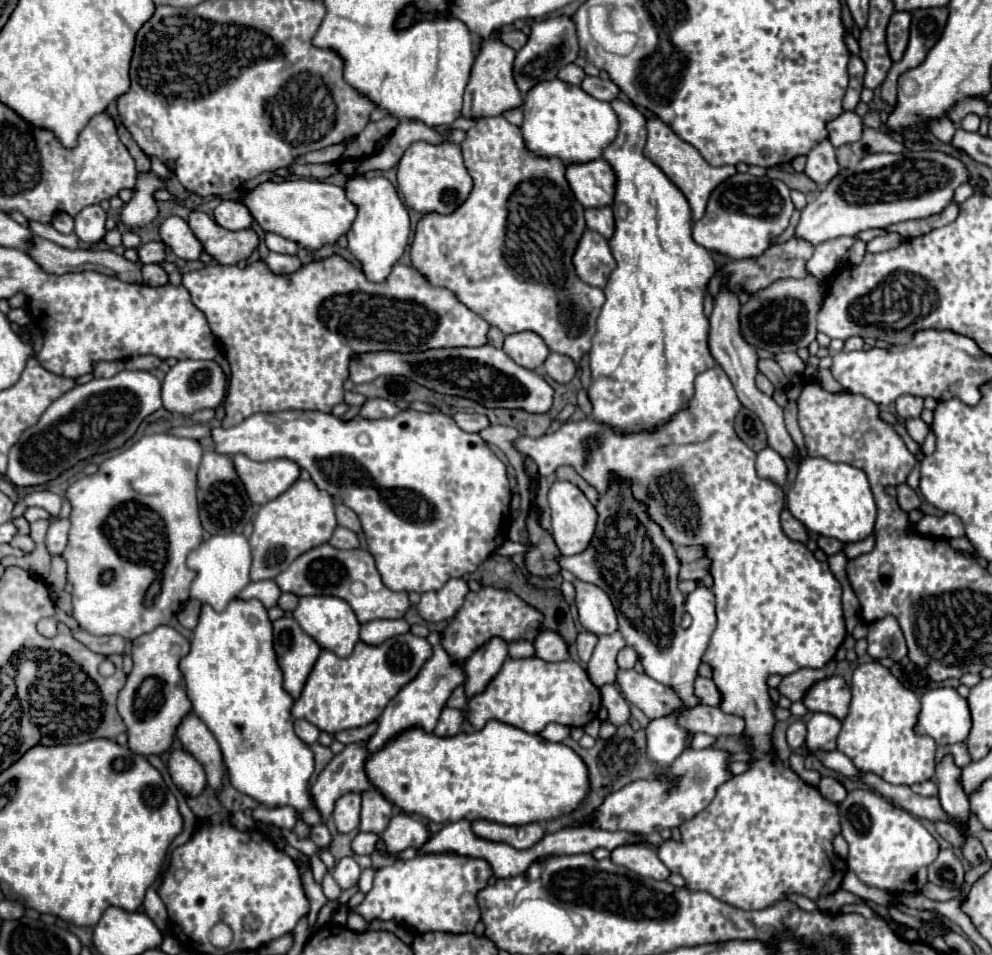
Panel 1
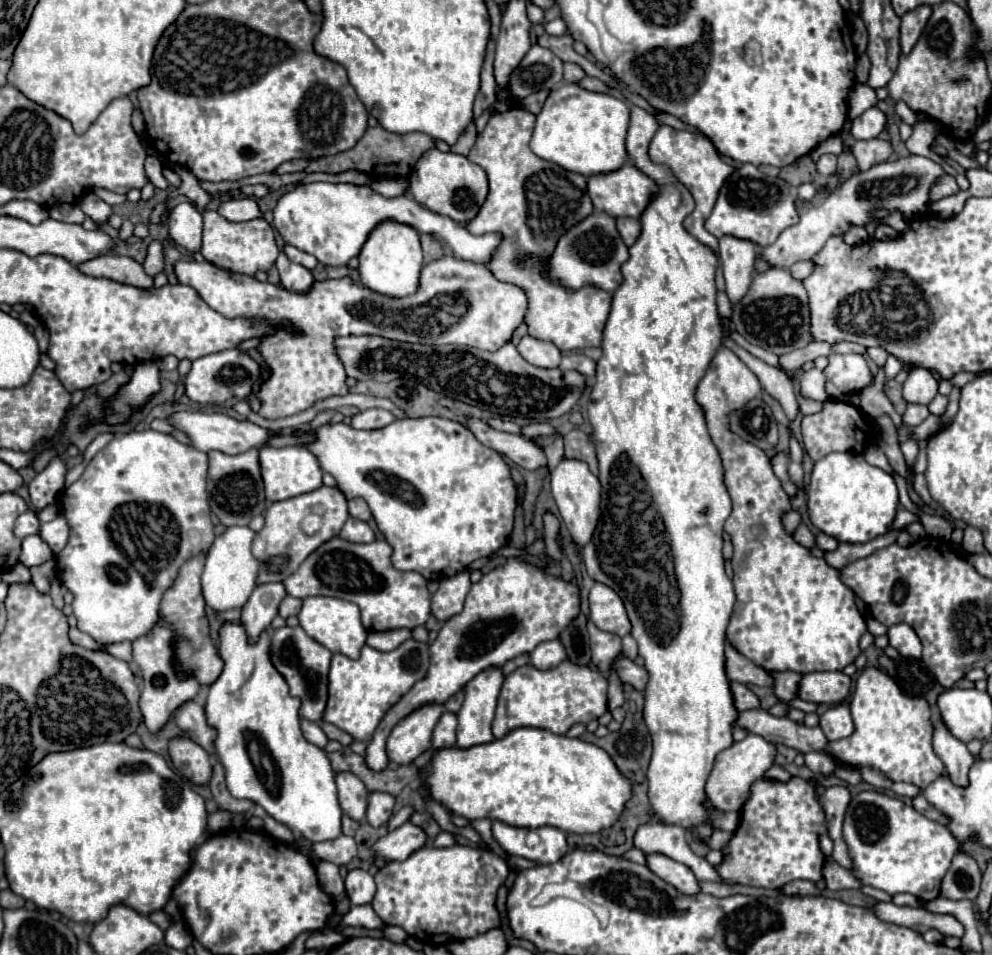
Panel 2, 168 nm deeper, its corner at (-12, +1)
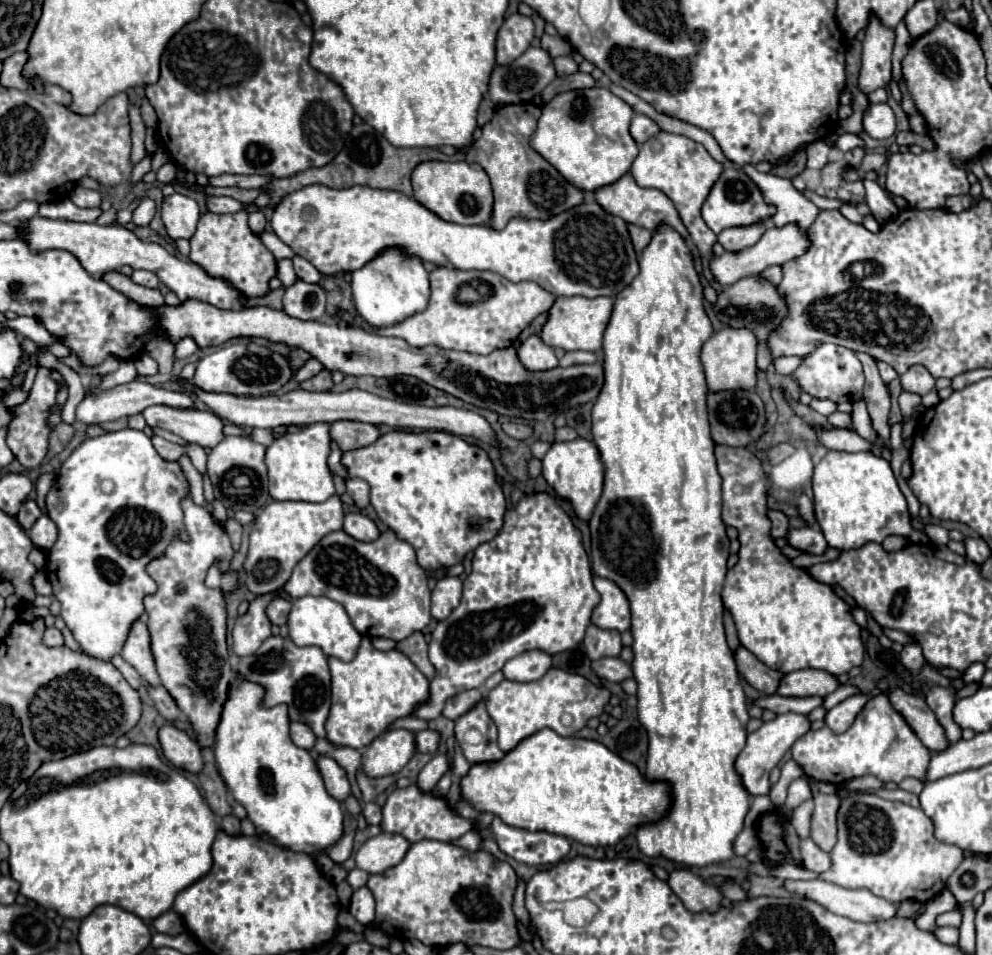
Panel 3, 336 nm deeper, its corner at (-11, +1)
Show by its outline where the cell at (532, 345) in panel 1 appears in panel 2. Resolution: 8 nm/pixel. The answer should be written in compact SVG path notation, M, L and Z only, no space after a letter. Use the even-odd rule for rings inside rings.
M524 336L520 340L518 352L522 354L522 358L526 362L530 362L532 366L538 366L538 368L556 368L562 358L560 350L554 344L532 338L532 336Z

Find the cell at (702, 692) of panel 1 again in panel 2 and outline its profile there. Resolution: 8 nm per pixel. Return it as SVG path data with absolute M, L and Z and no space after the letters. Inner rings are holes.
M730 682L730 692L734 696L734 706L742 712L742 710L750 710L750 708L758 708L758 698L746 688L746 684L740 682Z

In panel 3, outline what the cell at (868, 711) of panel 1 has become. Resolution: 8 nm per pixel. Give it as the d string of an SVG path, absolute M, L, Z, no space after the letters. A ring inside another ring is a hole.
M879 694L877 698L867 702L867 706L847 732L833 734L827 726L809 730L793 744L791 754L793 760L803 768L805 776L815 778L817 782L829 782L833 786L867 774L897 784L907 776L921 780L927 772L931 756L931 752L921 744L909 724L905 724L903 716L889 704L889 698L885 694Z

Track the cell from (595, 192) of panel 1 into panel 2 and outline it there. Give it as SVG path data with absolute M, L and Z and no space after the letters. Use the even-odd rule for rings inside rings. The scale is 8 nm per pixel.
M624 164L622 168L608 172L608 174L594 174L588 178L588 192L592 198L592 204L598 212L606 212L610 216L632 216L638 218L644 208L648 206L650 198L656 194L656 184L644 174L640 172L636 166L632 164Z

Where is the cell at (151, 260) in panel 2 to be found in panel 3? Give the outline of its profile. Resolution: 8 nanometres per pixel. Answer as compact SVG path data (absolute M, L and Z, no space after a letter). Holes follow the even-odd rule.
M135 270L131 274L131 280L135 284L141 284L141 286L147 286L147 288L157 288L159 286L159 280L153 272L147 272L147 270Z

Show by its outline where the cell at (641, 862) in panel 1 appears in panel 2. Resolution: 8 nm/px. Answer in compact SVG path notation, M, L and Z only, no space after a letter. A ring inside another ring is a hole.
M648 854L646 856L646 866L656 876L660 876L668 884L672 884L676 890L680 890L682 894L696 894L696 892L700 892L694 872L682 862L676 862L672 858L664 856L664 854Z

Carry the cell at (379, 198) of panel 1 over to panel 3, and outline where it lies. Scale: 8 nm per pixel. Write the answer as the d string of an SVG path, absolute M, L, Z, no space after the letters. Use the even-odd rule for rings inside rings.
M387 248L365 264L361 270L351 274L351 290L353 290L353 304L357 314L371 324L375 330L395 326L397 322L423 312L429 302L429 274L423 268L421 260L417 258L405 258L397 248Z

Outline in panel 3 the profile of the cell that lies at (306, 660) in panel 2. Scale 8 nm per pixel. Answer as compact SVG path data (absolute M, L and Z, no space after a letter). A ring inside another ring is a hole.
M271 636L267 638L261 648L251 654L243 656L237 662L237 672L249 680L259 684L265 690L263 696L263 708L271 708L275 704L287 704L289 708L289 720L291 722L305 722L311 726L315 736L325 736L325 722L329 716L331 706L331 678L329 678L329 666L327 656L317 646L297 646L289 638Z

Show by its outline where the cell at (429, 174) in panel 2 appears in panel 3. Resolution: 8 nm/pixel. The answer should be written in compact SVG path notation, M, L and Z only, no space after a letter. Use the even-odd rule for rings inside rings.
M423 162L411 176L415 200L439 218L455 224L489 224L493 214L493 192L485 170L469 162Z

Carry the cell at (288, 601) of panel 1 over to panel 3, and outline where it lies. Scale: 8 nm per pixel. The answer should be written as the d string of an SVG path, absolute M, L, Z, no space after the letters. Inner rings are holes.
M275 598L275 600L271 600L269 606L265 608L265 614L267 614L267 618L271 620L271 624L283 626L283 624L287 622L289 608L291 608L291 602L289 602L287 598Z

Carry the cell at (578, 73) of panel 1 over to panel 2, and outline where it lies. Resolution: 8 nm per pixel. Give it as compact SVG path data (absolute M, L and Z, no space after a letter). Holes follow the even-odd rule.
M564 64L564 80L566 82L580 82L586 72L578 64Z

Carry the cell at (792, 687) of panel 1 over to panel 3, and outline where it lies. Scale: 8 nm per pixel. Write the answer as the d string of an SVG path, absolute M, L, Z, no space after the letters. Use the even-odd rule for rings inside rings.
M739 646L735 652L733 652L733 658L735 658L735 664L737 664L737 670L739 674L753 686L757 688L759 692L763 694L775 694L777 686L779 686L779 680L781 680L781 672L777 670L771 670L769 666L761 664L745 646Z

